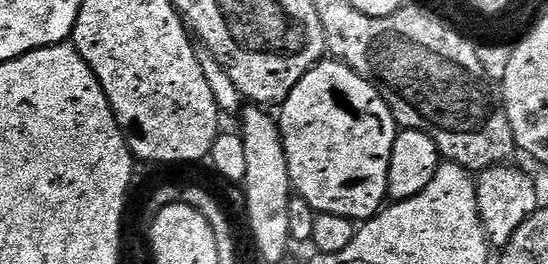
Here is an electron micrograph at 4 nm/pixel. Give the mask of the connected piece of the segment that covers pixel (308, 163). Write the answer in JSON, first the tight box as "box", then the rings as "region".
{"box":[278,58,397,222],"region":[[[331,58],[326,62],[316,64],[310,72],[305,74],[305,78],[301,78],[301,82],[297,82],[297,86],[287,95],[287,99],[283,101],[281,111],[283,111],[283,116],[280,115],[278,117],[278,122],[283,134],[283,149],[287,155],[287,165],[289,166],[289,174],[291,175],[294,191],[298,195],[300,192],[315,207],[314,211],[316,213],[328,212],[338,216],[347,216],[350,220],[356,222],[363,222],[372,216],[378,216],[381,211],[381,205],[388,199],[387,175],[389,174],[389,158],[391,157],[393,142],[397,135],[397,125],[393,114],[389,110],[389,106],[384,102],[378,88],[374,87],[365,78],[358,76],[349,65]]]}

